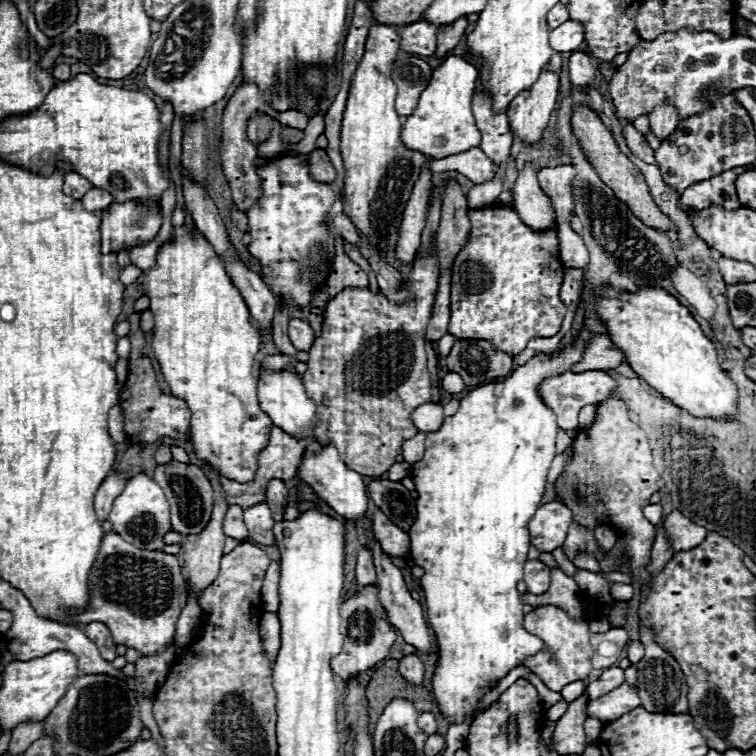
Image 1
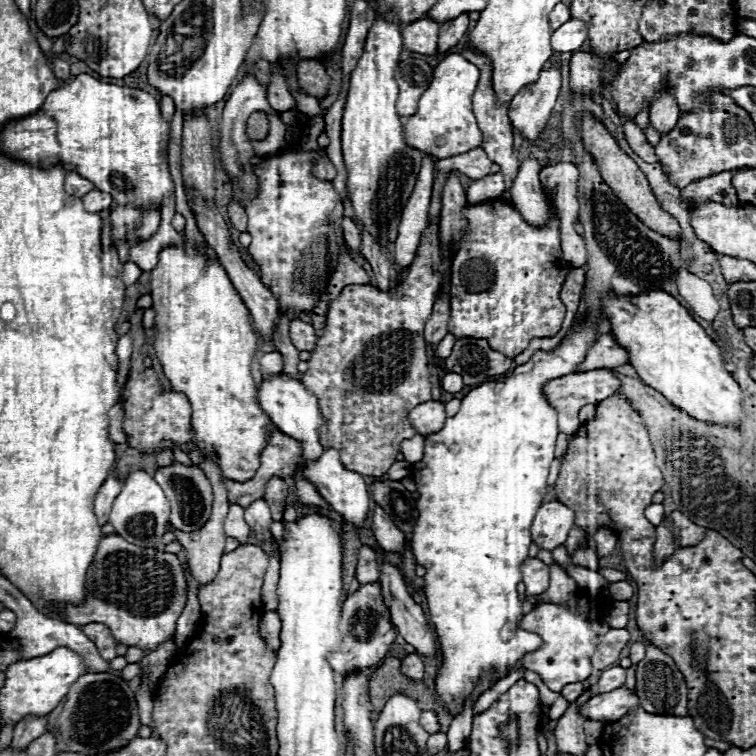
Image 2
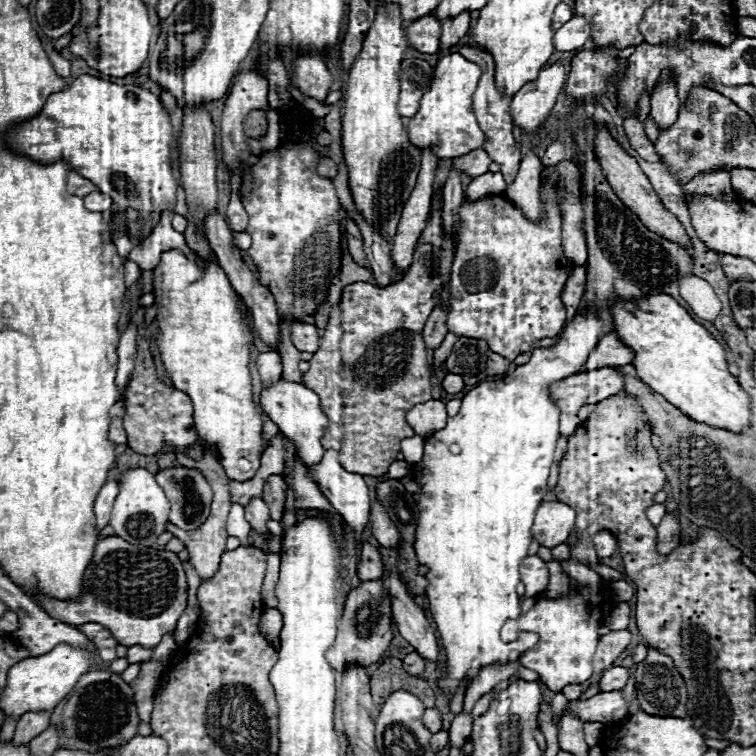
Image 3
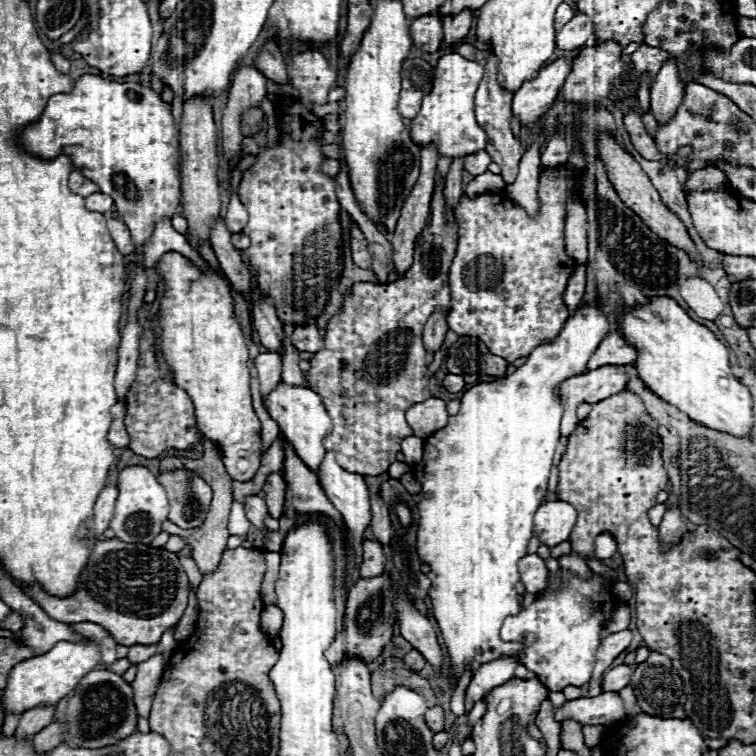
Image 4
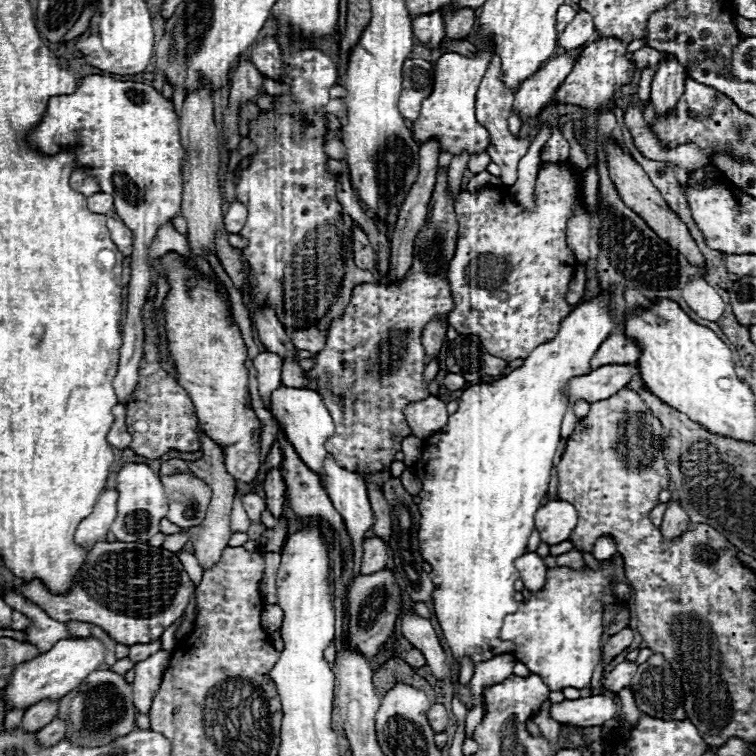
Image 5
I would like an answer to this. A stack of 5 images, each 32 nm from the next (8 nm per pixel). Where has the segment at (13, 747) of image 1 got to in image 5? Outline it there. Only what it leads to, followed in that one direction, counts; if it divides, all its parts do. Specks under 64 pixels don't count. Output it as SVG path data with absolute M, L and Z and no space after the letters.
M40 700L34 706L30 706L20 722L22 730L34 730L38 732L46 722L52 722L58 714L58 702L56 700Z

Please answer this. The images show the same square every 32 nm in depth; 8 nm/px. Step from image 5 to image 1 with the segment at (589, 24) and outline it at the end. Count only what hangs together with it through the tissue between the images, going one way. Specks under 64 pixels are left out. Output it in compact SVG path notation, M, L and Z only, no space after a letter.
M568 20L550 32L550 46L556 52L576 52L584 42L584 24Z

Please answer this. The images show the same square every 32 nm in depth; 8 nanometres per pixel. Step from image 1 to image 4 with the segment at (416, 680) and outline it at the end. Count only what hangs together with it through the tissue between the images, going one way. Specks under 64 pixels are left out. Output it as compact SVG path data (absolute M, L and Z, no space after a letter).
M412 650L412 652L408 652L408 654L404 656L404 662L406 662L406 666L410 666L410 670L414 670L414 672L422 670L422 668L424 668L424 664L426 664L424 656L422 656L418 650Z

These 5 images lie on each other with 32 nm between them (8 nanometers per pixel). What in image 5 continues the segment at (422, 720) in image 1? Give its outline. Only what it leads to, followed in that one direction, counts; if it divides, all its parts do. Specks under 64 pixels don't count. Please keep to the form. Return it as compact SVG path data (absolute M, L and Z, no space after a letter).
M434 704L428 710L428 720L430 720L430 726L436 732L444 732L446 726L448 726L448 712L446 712L446 708L442 704Z

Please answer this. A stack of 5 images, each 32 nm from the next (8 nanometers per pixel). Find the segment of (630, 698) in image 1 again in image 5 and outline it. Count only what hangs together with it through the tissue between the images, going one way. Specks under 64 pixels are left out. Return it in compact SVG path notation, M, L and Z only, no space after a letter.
M588 696L578 700L564 700L550 706L550 716L560 724L574 724L580 728L602 726L606 720L620 714L620 704L608 696Z

